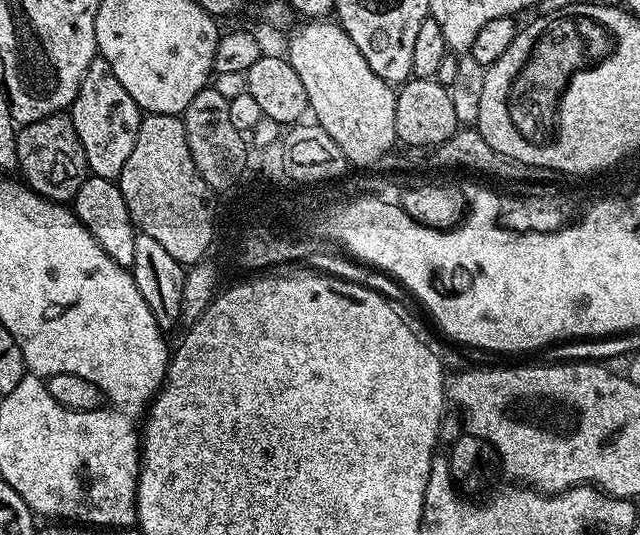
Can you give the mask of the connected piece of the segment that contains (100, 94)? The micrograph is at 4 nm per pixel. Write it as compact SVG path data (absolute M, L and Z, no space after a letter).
M96 57L92 65L88 65L84 81L68 108L68 114L72 125L76 125L76 137L80 137L80 145L84 145L90 166L89 174L117 180L136 145L136 133L142 124L144 112L136 105L136 101L132 101L132 97L128 97L108 61Z

